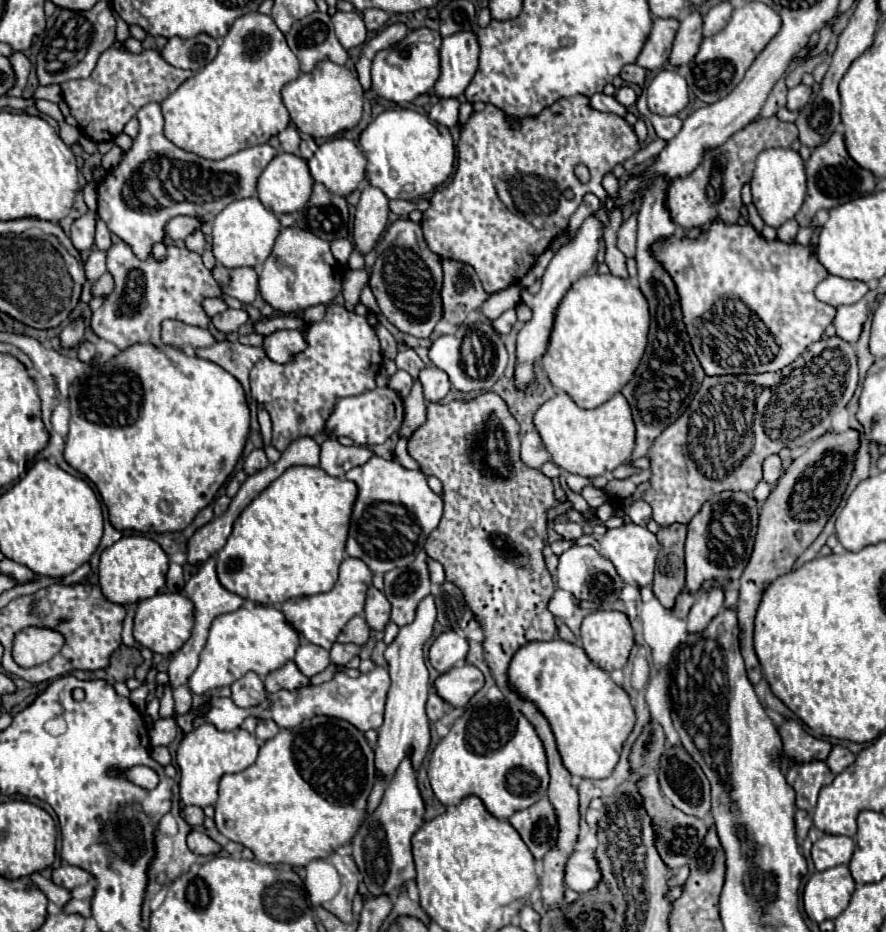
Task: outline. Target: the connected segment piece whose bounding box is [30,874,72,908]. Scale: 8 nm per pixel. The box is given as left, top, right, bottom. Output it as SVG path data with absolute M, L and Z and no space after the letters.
M32 874L30 878L32 878L32 882L46 894L46 898L48 898L50 902L54 902L58 908L64 908L64 906L68 904L68 900L72 898L72 892L70 892L70 890L66 890L66 888L62 888L62 886L56 886L52 880L48 880L48 878L40 876L40 874Z

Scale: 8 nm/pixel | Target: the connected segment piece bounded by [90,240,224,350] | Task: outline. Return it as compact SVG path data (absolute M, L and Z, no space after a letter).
M116 242L110 246L108 254L108 272L114 278L114 290L104 298L102 306L98 310L92 312L92 332L96 336L100 336L102 340L114 342L120 350L130 348L132 344L142 344L142 342L150 342L154 346L162 346L160 340L160 330L162 330L162 322L172 318L172 320L182 320L184 324L192 324L198 328L208 328L210 318L202 308L202 302L206 298L222 298L222 290L218 286L218 282L214 280L214 276L204 268L202 258L196 252L190 252L188 248L176 248L176 246L168 246L168 258L164 262L158 262L156 258L150 258L148 262L140 262L134 252L130 250L130 246L126 246L126 242Z

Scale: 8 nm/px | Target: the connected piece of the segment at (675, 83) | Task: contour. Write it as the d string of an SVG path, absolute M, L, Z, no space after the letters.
M660 70L646 88L646 96L650 112L676 116L688 104L688 86L676 70Z

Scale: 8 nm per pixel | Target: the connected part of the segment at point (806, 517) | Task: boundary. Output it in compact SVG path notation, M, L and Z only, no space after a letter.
M848 428L842 434L828 432L814 440L810 448L792 460L792 464L782 472L778 482L774 484L770 496L760 506L760 522L754 552L742 572L740 578L740 600L736 606L738 626L740 626L740 648L746 660L746 672L752 684L756 684L762 676L760 662L754 652L754 616L760 604L760 598L768 584L778 576L792 570L796 558L818 538L828 518L838 508L842 494L852 478L856 452L860 448L860 432Z

